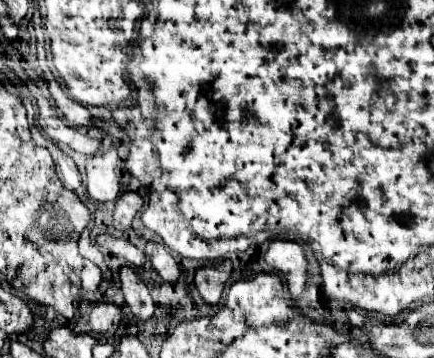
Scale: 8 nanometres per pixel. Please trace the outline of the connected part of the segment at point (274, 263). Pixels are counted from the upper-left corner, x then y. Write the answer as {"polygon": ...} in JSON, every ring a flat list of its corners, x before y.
{"polygon":[[286,240,272,242,266,252,266,264,286,280,292,298,298,298,302,294,308,280,308,262,300,244]]}

